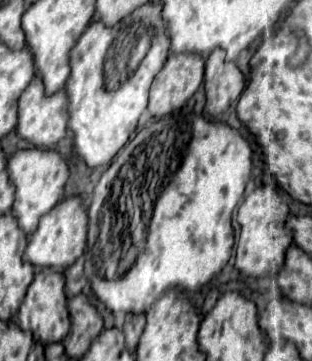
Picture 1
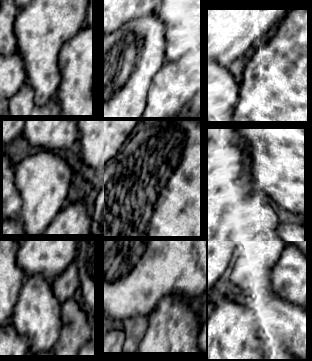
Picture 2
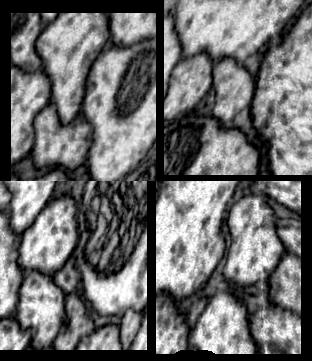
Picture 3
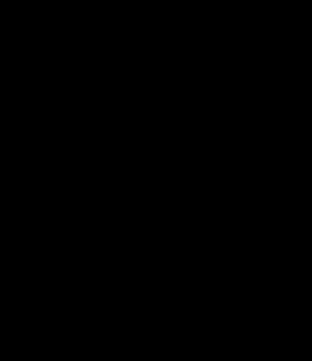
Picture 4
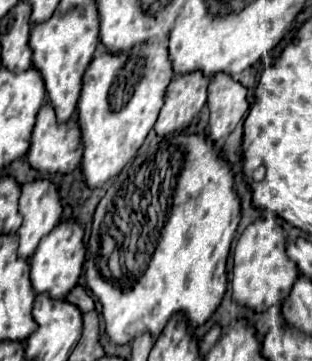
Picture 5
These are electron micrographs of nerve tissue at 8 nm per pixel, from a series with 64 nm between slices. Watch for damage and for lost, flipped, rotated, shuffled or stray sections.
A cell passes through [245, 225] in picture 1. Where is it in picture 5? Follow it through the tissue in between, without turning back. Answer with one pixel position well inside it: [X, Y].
[263, 276]

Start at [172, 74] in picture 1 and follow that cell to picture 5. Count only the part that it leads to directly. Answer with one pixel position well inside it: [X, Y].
[187, 95]

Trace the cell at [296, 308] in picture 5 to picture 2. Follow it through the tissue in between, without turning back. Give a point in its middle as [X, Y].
[294, 278]

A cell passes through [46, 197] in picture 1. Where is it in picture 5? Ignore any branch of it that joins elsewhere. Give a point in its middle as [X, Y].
[40, 203]

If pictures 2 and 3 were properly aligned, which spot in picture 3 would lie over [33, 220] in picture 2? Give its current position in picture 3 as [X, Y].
[20, 208]

